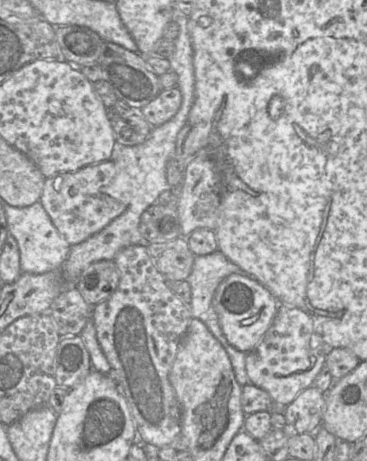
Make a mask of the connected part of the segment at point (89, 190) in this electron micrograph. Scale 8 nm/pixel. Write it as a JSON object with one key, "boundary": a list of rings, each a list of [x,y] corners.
{"boundary":[[[107,159],[75,171],[60,172],[45,178],[39,202],[69,245],[78,244],[102,230],[125,210],[125,204],[107,193],[107,186],[114,175],[115,165]]]}

